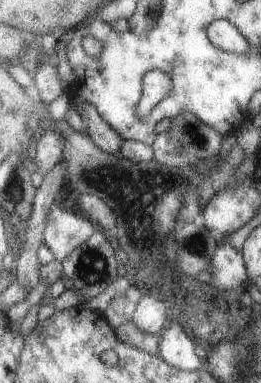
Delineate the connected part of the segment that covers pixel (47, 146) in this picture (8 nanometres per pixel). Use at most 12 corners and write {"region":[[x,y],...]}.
{"region":[[44,130],[36,148],[37,172],[46,176],[61,162],[65,140]]}

